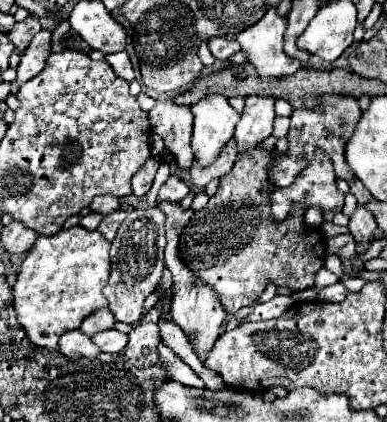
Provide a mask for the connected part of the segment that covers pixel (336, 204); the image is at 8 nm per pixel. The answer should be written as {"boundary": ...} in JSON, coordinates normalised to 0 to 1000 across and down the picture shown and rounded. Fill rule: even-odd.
{"boundary":[[[819,353],[809,382],[798,382],[798,391],[767,415],[767,424],[731,448],[711,448],[700,457],[700,509],[711,528],[726,528],[747,514],[747,505],[757,500],[762,486],[783,486],[788,495],[798,491],[829,491],[835,514],[860,514],[871,505],[886,500],[886,457],[866,443],[866,405],[860,405],[860,386],[850,382],[845,363],[835,363],[829,353]]]}

